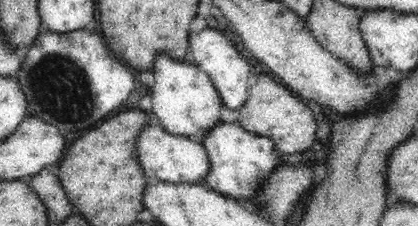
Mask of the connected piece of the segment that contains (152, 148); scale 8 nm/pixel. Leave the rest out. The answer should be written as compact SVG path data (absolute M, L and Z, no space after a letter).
M149 123L137 137L135 155L141 161L141 167L145 169L145 175L149 182L189 182L191 185L204 184L203 177L207 177L208 157L207 150L196 138L171 135L159 125Z

